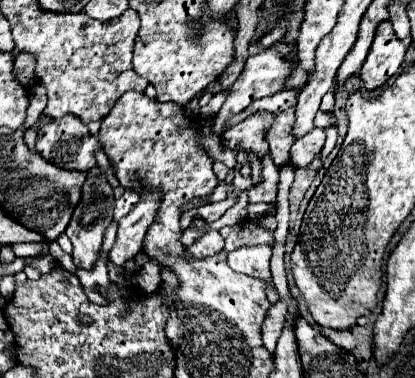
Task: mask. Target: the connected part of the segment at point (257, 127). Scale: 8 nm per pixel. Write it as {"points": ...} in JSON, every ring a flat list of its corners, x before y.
{"points":[[255,112,247,116,243,122,231,126,223,134,223,146,231,150,245,150,245,152,253,150,257,152,257,156,265,156,269,152,265,134,273,122,275,122,273,112]]}

